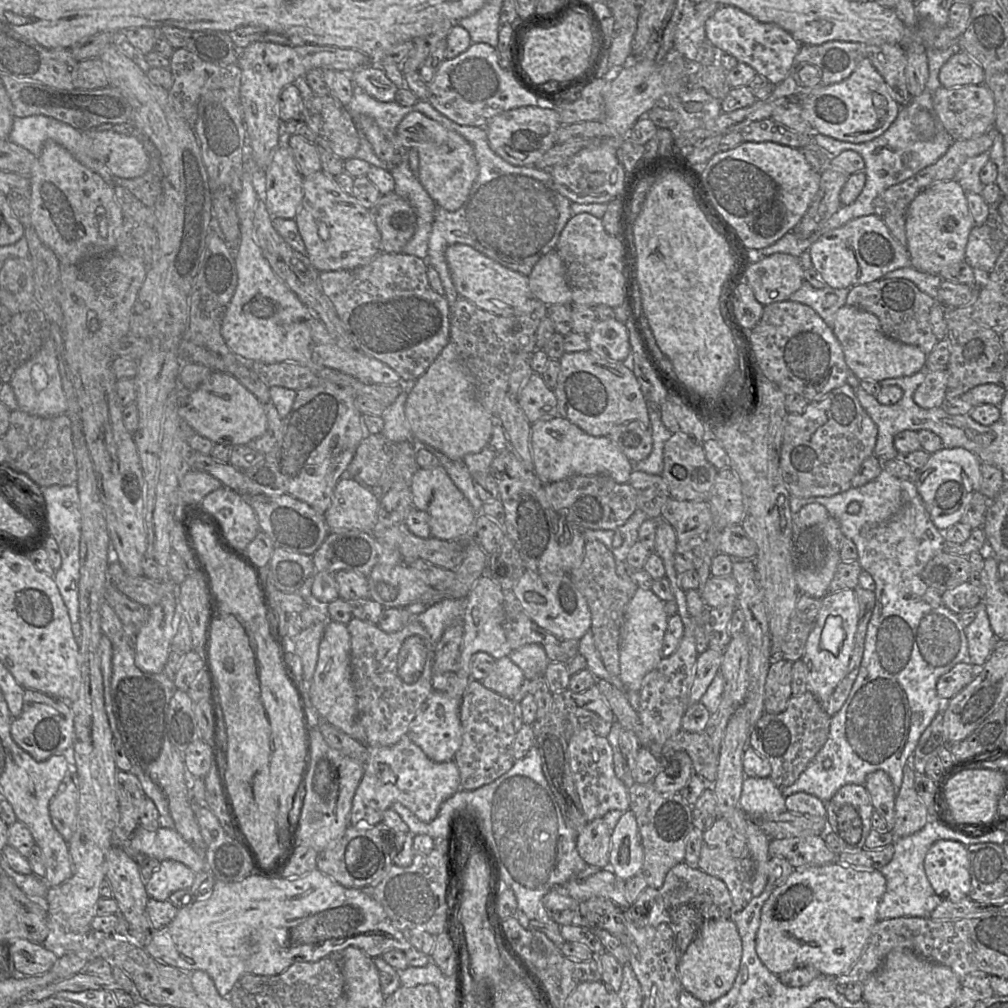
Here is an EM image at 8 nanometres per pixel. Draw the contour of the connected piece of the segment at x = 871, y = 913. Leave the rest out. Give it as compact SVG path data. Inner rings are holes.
M839 863L796 868L772 891L762 907L756 953L765 967L778 976L800 967L813 967L827 977L847 974L860 958L873 926L879 921L878 906L885 891L886 879L880 870L860 870Z

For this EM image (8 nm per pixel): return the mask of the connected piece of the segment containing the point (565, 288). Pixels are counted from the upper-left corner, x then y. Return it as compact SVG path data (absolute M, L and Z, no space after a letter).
M555 249L534 265L528 279L532 297L547 306L552 304L570 306L572 293L566 281L565 266Z

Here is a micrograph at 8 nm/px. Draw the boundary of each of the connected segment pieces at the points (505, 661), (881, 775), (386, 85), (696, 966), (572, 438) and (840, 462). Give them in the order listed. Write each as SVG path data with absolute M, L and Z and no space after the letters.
M505 656L496 660L493 670L481 682L497 694L513 698L525 679L523 671L509 656Z
M882 770L867 775L864 787L870 794L875 812L889 824L890 831L895 824L896 789L889 776Z
M368 65L347 74L354 85L363 89L374 99L380 102L392 102L395 100L395 95L399 88L378 67Z
M731 920L710 921L699 931L678 962L682 989L704 1004L726 995L734 985L739 972L742 944L737 927Z
M564 417L538 420L531 425L531 449L534 472L547 484L575 475L603 474L617 483L628 483L633 471L632 462L609 438L591 436Z
M848 383L819 401L809 402L802 414L788 413L779 467L790 494L802 498L833 496L850 489L861 464L874 454L877 436L876 424Z

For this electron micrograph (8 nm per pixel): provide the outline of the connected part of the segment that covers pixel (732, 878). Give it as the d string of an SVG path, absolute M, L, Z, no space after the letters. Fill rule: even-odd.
M737 808L731 815L717 817L711 828L703 831L703 842L698 861L698 869L722 880L726 884L732 898L734 912L743 909L752 898L752 884L756 873L756 864L753 861L745 837L747 822L753 822L755 820L749 819L746 815L747 814L741 808Z

